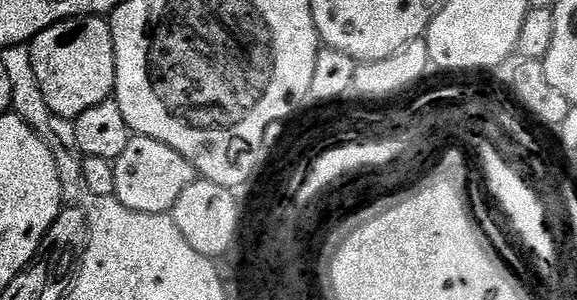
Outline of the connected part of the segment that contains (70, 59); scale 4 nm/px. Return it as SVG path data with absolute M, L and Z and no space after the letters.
M105 16L70 17L40 31L28 46L41 94L56 115L73 119L96 107L96 103L113 98L116 55L110 23Z

